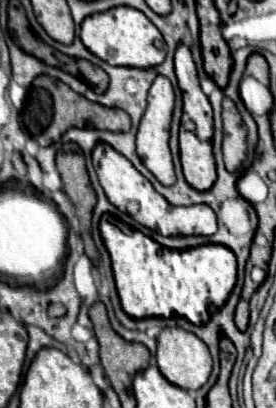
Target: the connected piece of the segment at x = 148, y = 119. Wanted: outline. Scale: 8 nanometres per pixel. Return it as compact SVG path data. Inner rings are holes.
M157 76L157 80L153 82L151 90L149 90L149 100L147 100L147 110L141 118L139 124L139 132L137 132L137 154L143 160L143 164L147 166L147 170L163 184L163 186L171 186L175 184L175 172L173 172L173 160L171 160L171 152L169 152L169 126L171 126L171 118L173 118L173 108L175 108L175 94L173 94L173 86L167 78Z

